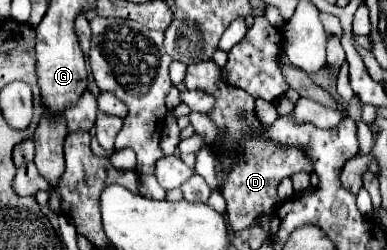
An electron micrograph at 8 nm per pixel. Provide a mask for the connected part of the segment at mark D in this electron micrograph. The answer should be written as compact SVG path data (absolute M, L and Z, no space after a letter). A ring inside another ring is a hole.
M201 62L187 66L187 74L183 84L187 90L201 90L205 94L211 94L215 98L215 108L207 114L217 130L219 140L211 146L211 152L215 156L235 156L231 160L231 168L227 172L227 178L221 184L221 194L227 202L227 220L231 224L233 232L241 232L249 228L261 214L271 214L277 200L277 186L283 178L289 178L293 172L313 172L311 158L301 148L285 148L277 142L269 140L267 136L257 134L259 120L255 116L255 98L251 98L243 90L235 90L233 86L227 86L221 78L221 68L215 66L215 62ZM241 120L249 122L249 128L245 132L245 126Z

